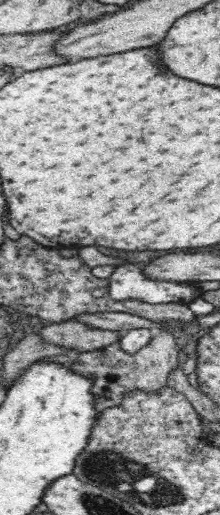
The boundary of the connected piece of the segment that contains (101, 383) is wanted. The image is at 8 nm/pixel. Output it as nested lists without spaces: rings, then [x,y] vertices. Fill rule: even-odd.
[[[155,331],[151,341],[133,355],[124,352],[120,345],[118,340],[115,346],[80,352],[74,358],[80,360],[80,363],[64,364],[68,369],[92,379],[92,395],[98,418],[104,409],[118,406],[130,391],[138,389],[146,393],[157,393],[167,386],[166,378],[170,371],[181,368],[181,348],[176,342],[176,336],[170,331]]]

